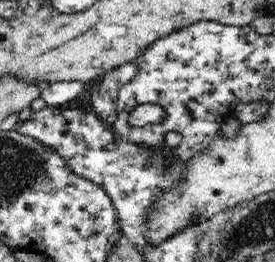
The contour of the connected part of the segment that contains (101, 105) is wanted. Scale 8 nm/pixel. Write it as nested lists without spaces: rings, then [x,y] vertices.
[[[134,63],[119,65],[118,68],[103,74],[101,82],[93,86],[91,106],[102,123],[111,125],[117,119],[116,101],[118,100],[119,89],[122,85],[133,80],[137,72],[138,68]]]

